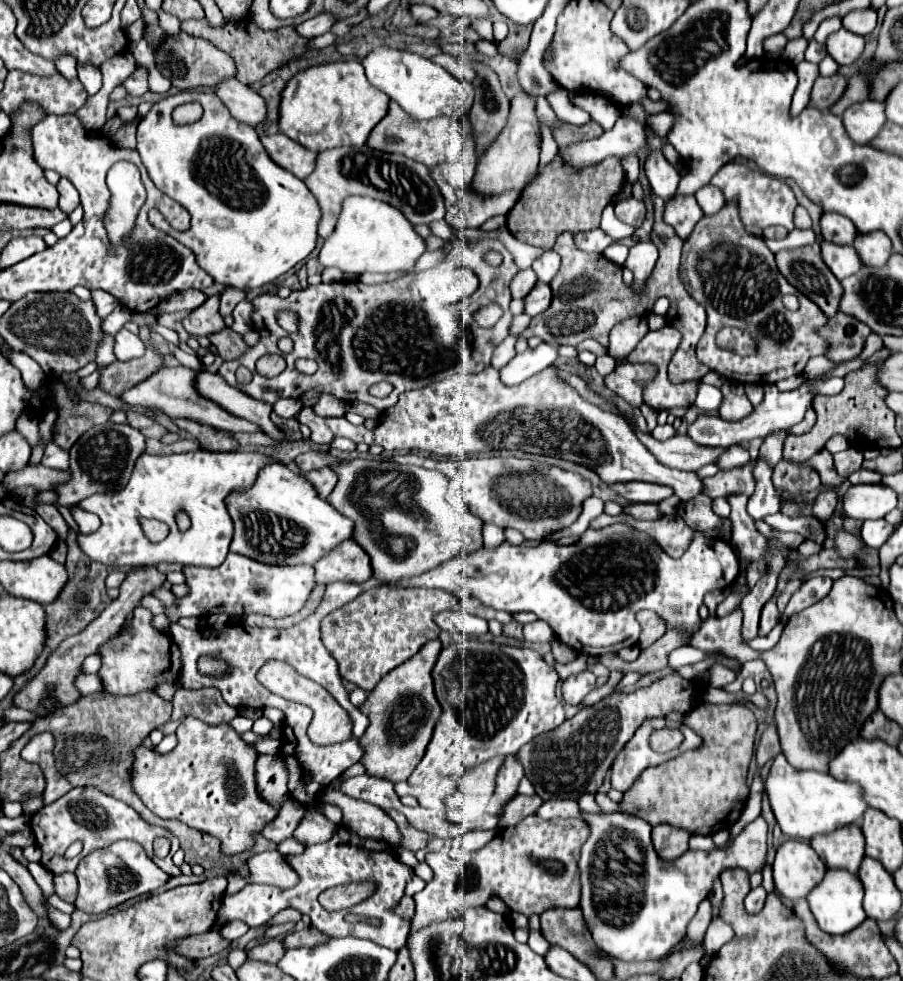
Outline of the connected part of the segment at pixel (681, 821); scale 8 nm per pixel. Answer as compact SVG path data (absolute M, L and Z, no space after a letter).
M700 703L694 711L686 713L682 721L704 739L704 749L684 751L670 761L648 767L638 777L638 783L624 793L622 807L632 813L650 807L650 817L644 819L652 827L668 823L690 833L712 835L738 821L748 797L746 771L754 753L756 717L742 705Z

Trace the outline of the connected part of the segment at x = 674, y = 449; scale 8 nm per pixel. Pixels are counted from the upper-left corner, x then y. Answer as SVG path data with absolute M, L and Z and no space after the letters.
M638 429L636 435L642 439L642 443L646 443L660 463L684 471L698 471L708 463L716 463L718 457L726 451L726 447L698 447L686 435L674 435L668 441L656 441L652 435L644 435Z

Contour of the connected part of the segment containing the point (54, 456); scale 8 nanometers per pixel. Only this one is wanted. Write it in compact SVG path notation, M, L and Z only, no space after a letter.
M50 441L50 443L46 445L42 465L52 467L52 469L68 469L68 451L60 449L54 441Z

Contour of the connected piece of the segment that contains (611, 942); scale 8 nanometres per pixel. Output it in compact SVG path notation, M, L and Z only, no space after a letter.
M612 813L612 815L586 815L586 823L590 825L590 839L582 845L580 855L580 879L582 879L582 901L580 909L586 917L588 929L600 949L610 953L620 961L650 961L664 957L674 945L680 943L682 935L686 935L686 927L690 919L696 915L696 909L704 897L708 897L712 889L712 881L724 865L742 867L748 873L760 871L766 859L766 833L768 823L762 815L758 815L744 831L732 841L732 845L724 851L686 851L682 857L674 861L658 859L652 843L650 843L650 825L634 815Z

